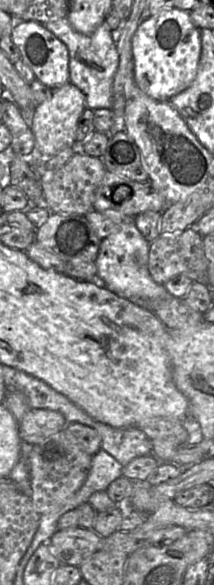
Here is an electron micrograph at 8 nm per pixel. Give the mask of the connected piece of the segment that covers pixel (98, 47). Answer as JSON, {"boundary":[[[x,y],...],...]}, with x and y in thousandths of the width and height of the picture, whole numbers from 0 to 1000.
{"boundary":[[[313,29],[210,39],[206,44],[313,79],[327,99],[327,142],[397,162],[402,185],[519,186],[528,179],[523,144],[556,111],[537,55],[523,55],[486,36],[430,58],[397,60],[346,51]]]}

